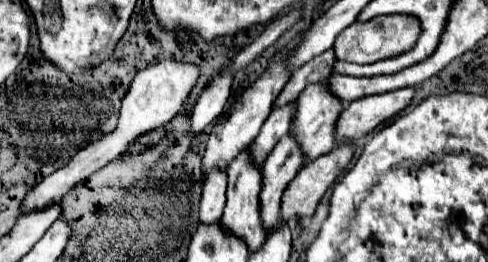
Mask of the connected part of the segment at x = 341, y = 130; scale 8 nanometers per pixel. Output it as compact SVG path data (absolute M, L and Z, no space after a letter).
M405 87L389 93L369 95L361 97L357 101L351 101L349 107L341 113L337 127L335 127L335 139L337 143L349 141L355 143L369 131L373 131L377 125L385 123L393 115L407 109L415 97L415 87Z

